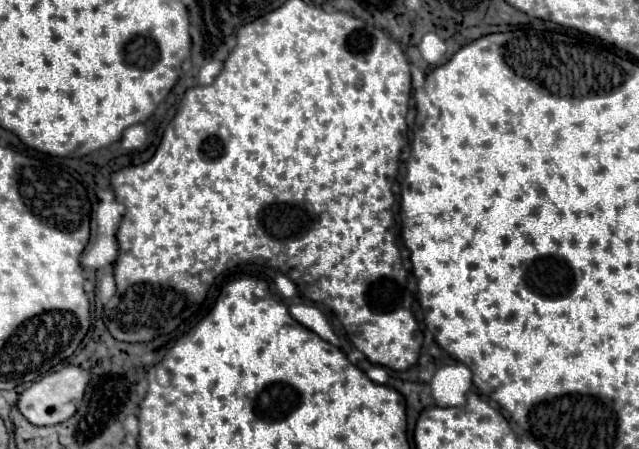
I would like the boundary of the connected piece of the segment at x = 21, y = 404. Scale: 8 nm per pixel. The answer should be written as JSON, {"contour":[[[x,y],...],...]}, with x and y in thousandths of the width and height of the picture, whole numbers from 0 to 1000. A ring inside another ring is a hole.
{"contour":[[[103,813],[94,826],[85,826],[72,840],[66,840],[63,849],[50,853],[50,862],[38,866],[25,893],[25,911],[41,929],[41,938],[47,938],[56,951],[97,942],[119,920],[119,911],[131,884],[131,866],[138,857],[138,844],[141,844],[138,822]]]}

